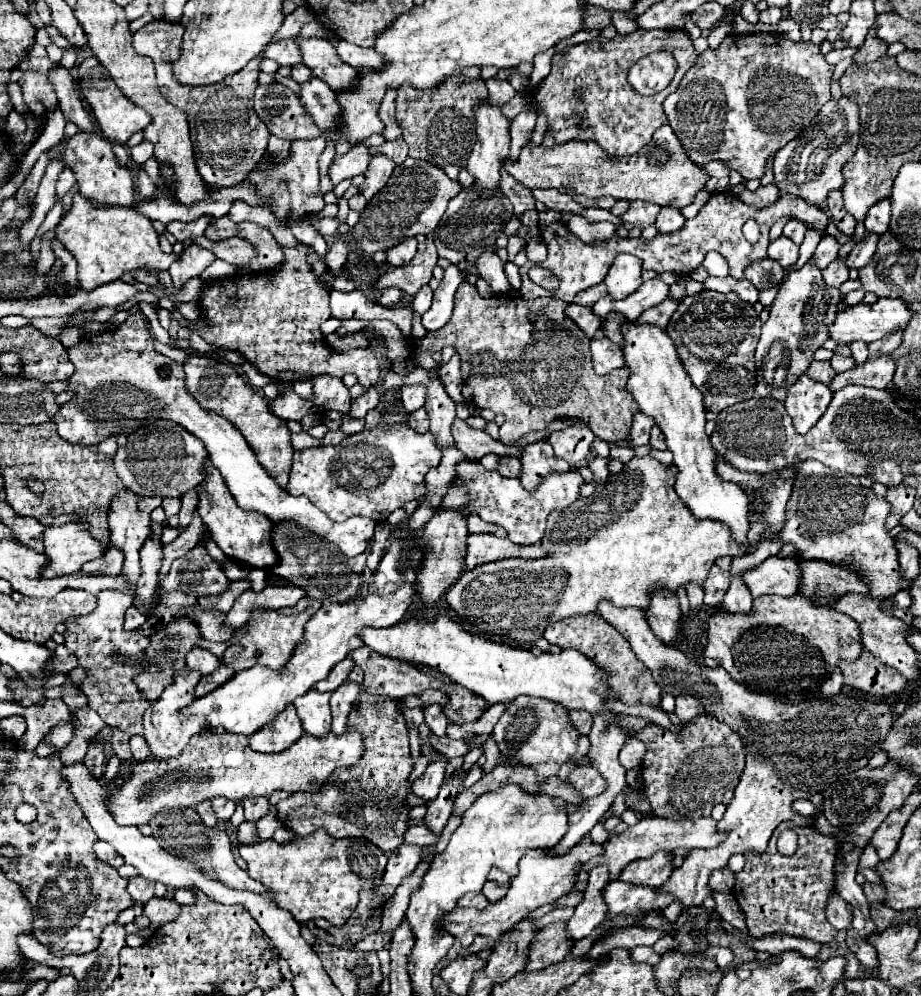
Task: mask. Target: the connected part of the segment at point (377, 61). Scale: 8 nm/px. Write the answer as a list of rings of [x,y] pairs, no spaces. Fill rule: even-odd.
[[[332,38],[332,44],[336,46],[338,56],[346,64],[360,68],[360,70],[382,70],[384,58],[374,48],[362,48],[362,46],[356,46],[356,44],[342,42],[338,38]]]

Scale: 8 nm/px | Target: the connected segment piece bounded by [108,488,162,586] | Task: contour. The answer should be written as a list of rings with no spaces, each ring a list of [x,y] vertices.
[[[120,490],[110,504],[110,512],[108,512],[108,526],[110,526],[110,544],[118,546],[124,552],[124,570],[122,574],[126,574],[126,578],[130,578],[130,582],[138,582],[140,576],[140,558],[138,552],[142,548],[142,544],[146,542],[146,538],[150,536],[150,512],[154,508],[158,508],[162,504],[162,498],[144,498],[144,496],[136,496],[130,490]]]

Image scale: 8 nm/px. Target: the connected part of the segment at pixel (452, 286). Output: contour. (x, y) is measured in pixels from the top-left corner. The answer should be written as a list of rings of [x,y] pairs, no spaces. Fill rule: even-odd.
[[[450,264],[446,268],[444,280],[440,282],[438,290],[434,292],[434,302],[432,306],[422,314],[422,324],[428,332],[440,330],[442,326],[446,326],[446,322],[452,316],[454,310],[454,294],[456,288],[462,284],[462,270],[458,270],[456,264]]]

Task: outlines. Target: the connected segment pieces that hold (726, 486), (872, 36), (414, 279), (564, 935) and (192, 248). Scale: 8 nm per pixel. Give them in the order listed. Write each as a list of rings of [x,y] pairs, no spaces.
[[[624,322],[622,326],[624,336],[624,360],[630,370],[630,378],[626,390],[632,392],[640,410],[646,416],[652,416],[654,422],[660,426],[662,434],[666,436],[668,450],[674,454],[674,464],[678,466],[676,476],[676,492],[686,502],[698,518],[720,520],[726,522],[732,536],[746,546],[746,532],[748,532],[748,510],[750,500],[748,494],[736,486],[734,482],[724,482],[716,474],[716,450],[710,444],[710,438],[704,432],[706,424],[706,410],[702,404],[702,392],[692,384],[684,364],[678,358],[676,346],[666,334],[652,324],[634,324]]]
[[[876,26],[868,32],[868,38],[864,40],[864,44],[858,48],[856,56],[854,56],[854,64],[864,64],[864,62],[872,62],[878,60],[878,56],[886,54],[886,42],[882,42],[880,38],[876,38]]]
[[[428,236],[424,252],[418,252],[410,260],[408,266],[390,268],[380,280],[376,280],[376,284],[378,284],[378,288],[398,286],[404,292],[408,292],[408,296],[414,296],[422,286],[426,286],[430,282],[436,260],[438,260],[438,252],[436,252],[432,238]]]
[[[560,922],[558,928],[548,926],[548,930],[544,930],[544,936],[538,942],[534,942],[526,970],[536,972],[562,962],[562,958],[572,950],[572,946],[574,938],[570,938],[570,934],[566,932],[566,922]]]
[[[190,244],[178,262],[174,262],[174,266],[168,270],[174,284],[180,288],[182,284],[186,284],[190,278],[200,276],[212,262],[216,260],[216,256],[196,244]]]

